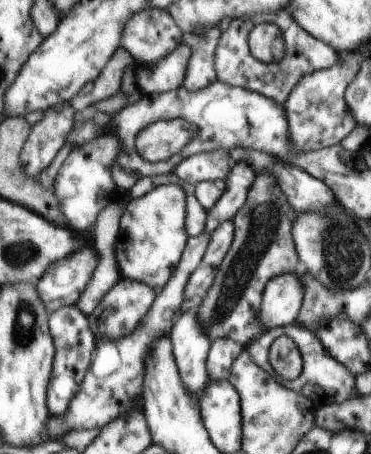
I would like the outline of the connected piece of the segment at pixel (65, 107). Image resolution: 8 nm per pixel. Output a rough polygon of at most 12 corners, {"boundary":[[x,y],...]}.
{"boundary":[[70,100],[44,112],[21,152],[26,176],[37,178],[68,142]]}

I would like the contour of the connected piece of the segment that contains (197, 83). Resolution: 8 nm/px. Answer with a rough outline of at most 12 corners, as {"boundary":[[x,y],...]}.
{"boundary":[[221,32],[183,33],[193,49],[183,86],[196,92],[217,80]]}

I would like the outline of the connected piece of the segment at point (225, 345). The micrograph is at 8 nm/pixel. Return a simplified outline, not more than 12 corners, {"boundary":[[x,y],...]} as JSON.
{"boundary":[[213,340],[208,373],[229,380],[233,363],[244,351],[237,341]]}

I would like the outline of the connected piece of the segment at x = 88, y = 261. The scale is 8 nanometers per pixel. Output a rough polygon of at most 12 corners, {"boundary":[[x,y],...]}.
{"boundary":[[78,248],[36,282],[46,309],[78,303],[99,254]]}

